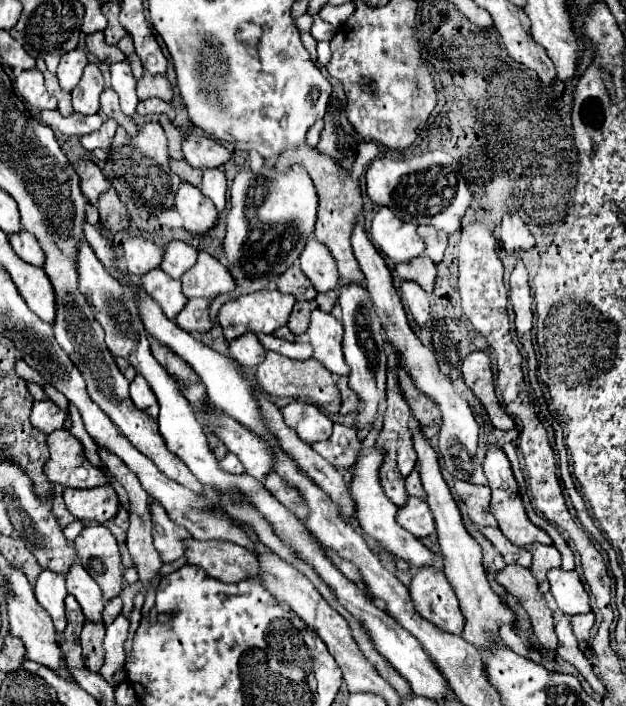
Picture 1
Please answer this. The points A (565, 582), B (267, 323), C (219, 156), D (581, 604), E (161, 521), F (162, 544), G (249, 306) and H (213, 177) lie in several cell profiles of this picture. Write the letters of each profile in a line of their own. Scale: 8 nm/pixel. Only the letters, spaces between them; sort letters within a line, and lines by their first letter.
A D
B G
C
E F
H

